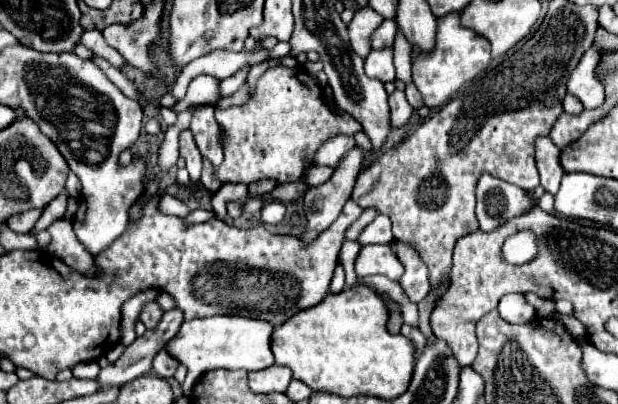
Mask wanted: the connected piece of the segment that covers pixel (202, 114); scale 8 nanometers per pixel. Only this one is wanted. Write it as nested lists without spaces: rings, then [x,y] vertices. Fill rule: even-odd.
[[[194,106],[192,108],[190,130],[194,134],[194,140],[196,140],[202,156],[210,158],[210,162],[214,166],[222,164],[222,160],[224,160],[222,128],[214,120],[214,108],[212,106]]]

